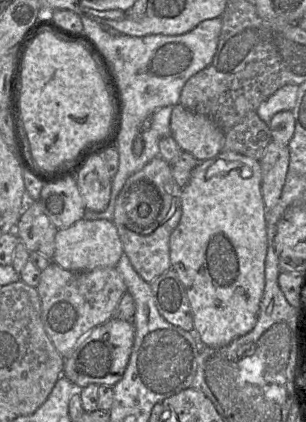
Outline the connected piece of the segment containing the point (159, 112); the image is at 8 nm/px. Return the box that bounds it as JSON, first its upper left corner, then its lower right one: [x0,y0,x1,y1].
[81,17,222,221]

